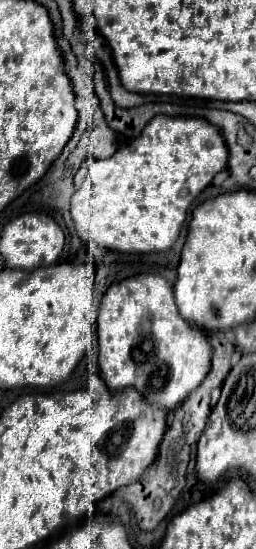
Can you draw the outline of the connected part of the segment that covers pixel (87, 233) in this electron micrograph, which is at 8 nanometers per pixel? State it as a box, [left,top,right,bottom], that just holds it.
[71,116,227,262]

